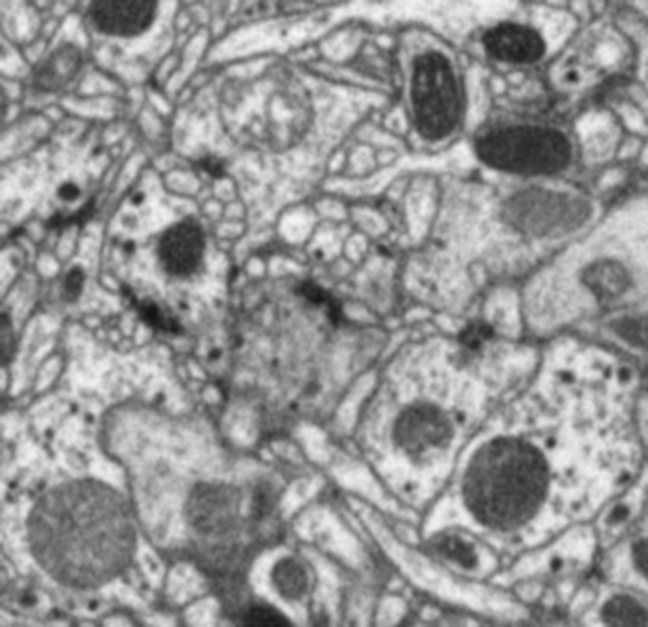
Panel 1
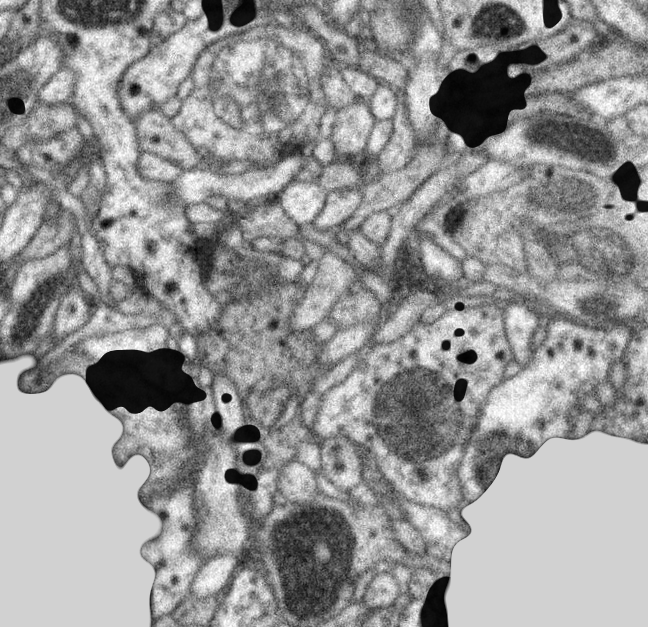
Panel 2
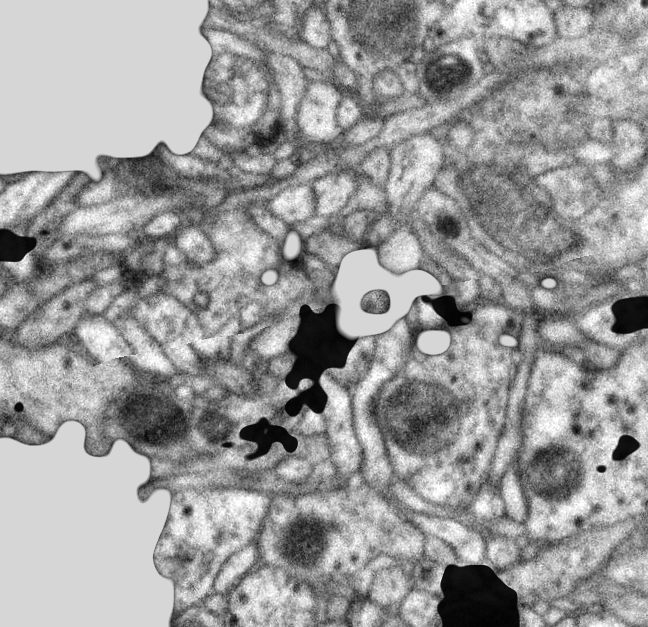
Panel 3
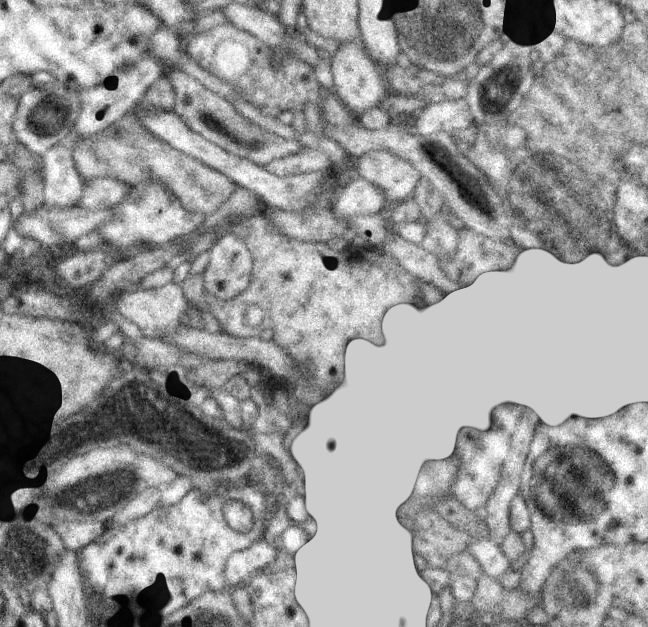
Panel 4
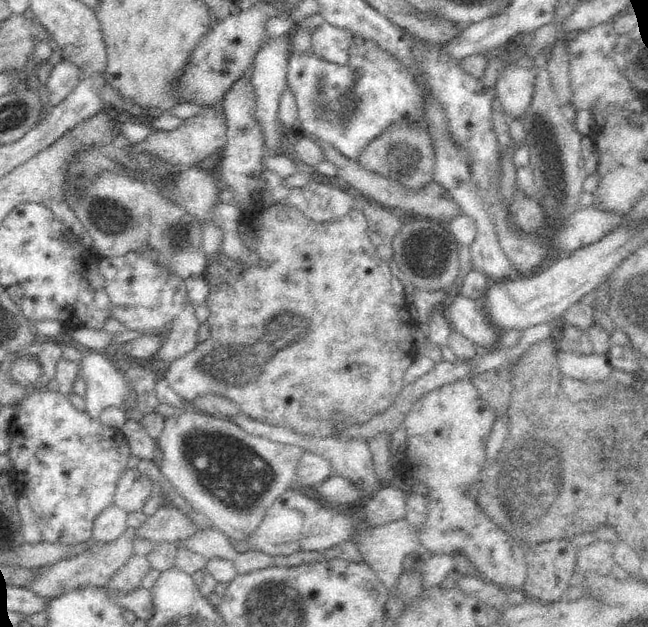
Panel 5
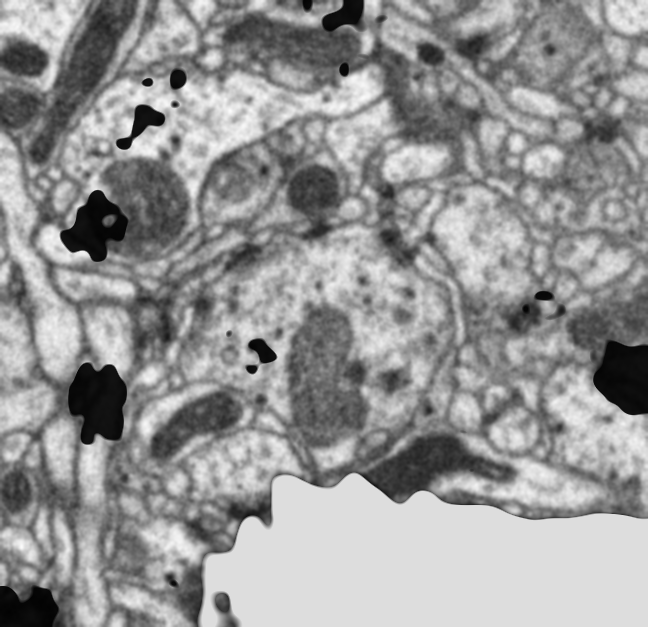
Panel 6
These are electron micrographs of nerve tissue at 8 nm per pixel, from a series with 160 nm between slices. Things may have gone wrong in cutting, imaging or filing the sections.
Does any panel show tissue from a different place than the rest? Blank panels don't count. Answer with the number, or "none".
none

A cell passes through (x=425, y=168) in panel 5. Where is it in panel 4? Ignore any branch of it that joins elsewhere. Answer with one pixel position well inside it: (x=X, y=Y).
(x=121, y=152)

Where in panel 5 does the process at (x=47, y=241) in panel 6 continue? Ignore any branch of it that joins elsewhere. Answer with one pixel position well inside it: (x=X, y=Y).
(x=268, y=74)

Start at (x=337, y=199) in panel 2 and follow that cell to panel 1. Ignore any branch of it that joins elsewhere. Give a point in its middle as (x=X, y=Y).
(x=327, y=244)

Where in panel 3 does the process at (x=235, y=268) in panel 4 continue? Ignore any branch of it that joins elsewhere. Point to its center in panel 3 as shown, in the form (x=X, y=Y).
(x=198, y=250)

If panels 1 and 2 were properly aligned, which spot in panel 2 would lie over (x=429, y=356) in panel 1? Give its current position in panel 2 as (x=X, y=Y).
(x=416, y=341)

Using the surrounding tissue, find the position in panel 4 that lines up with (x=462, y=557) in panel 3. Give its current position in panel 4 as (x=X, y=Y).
(x=469, y=570)

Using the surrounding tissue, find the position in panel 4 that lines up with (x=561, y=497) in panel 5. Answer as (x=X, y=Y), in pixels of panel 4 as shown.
(x=590, y=175)

